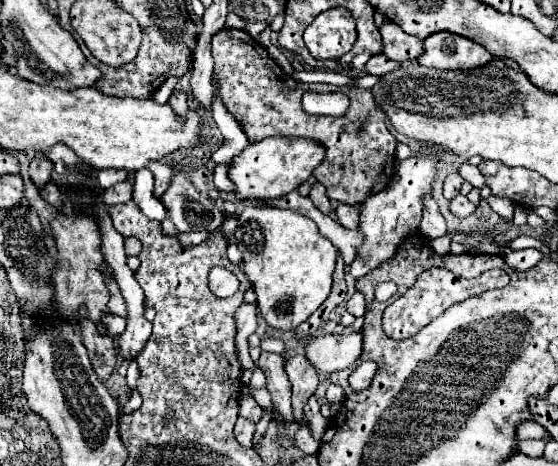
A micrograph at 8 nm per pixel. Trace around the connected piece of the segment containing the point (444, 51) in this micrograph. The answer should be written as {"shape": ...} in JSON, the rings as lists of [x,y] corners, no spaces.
{"shape":[[[432,34],[424,40],[424,54],[416,58],[416,64],[442,70],[470,70],[492,62],[494,56],[476,42],[456,34]]]}

